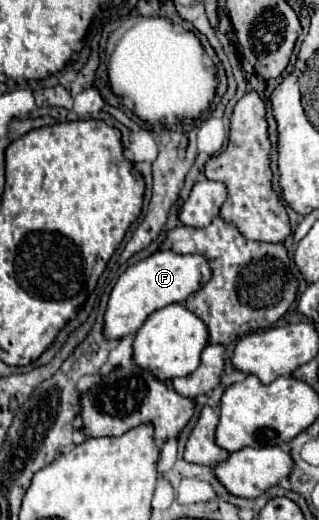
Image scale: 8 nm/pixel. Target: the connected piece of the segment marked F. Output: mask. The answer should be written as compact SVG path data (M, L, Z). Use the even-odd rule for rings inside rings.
M171 249L153 253L151 257L127 267L109 297L105 313L105 337L121 339L129 333L135 333L153 311L159 311L171 303L183 303L189 295L197 293L209 279L211 267L203 255L179 255Z

